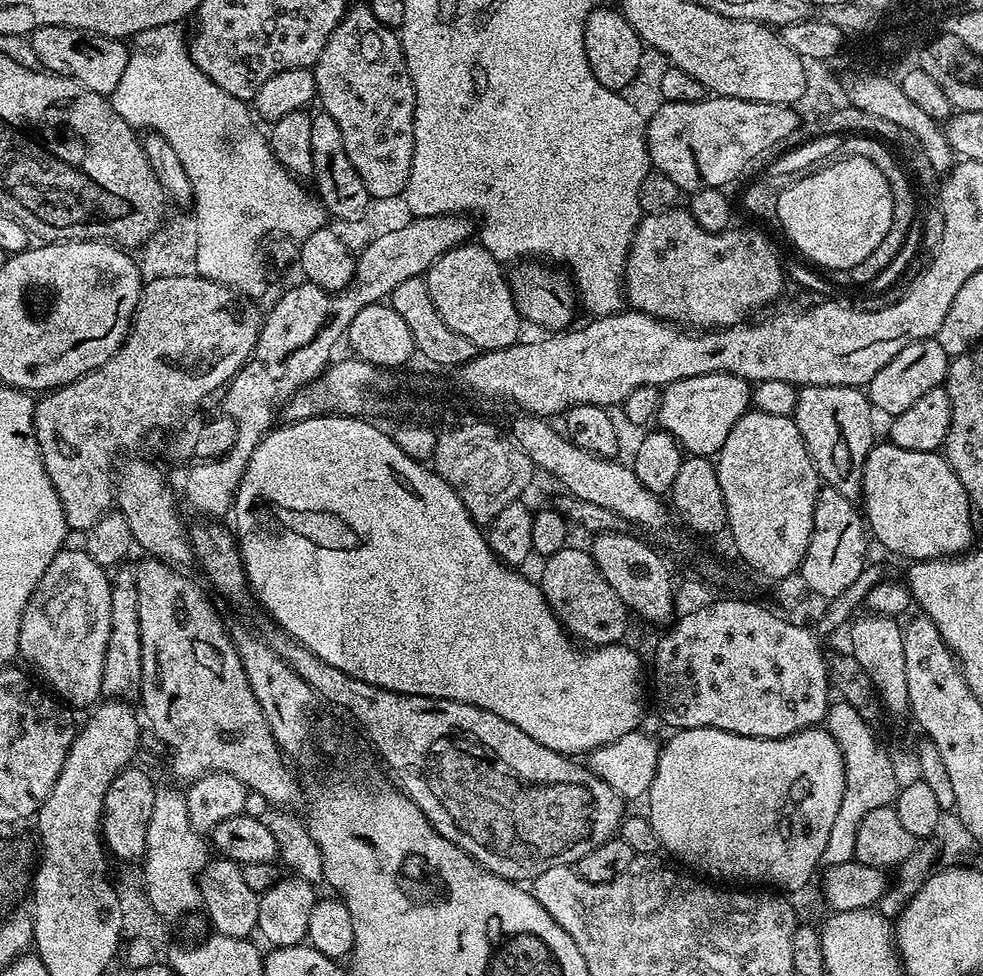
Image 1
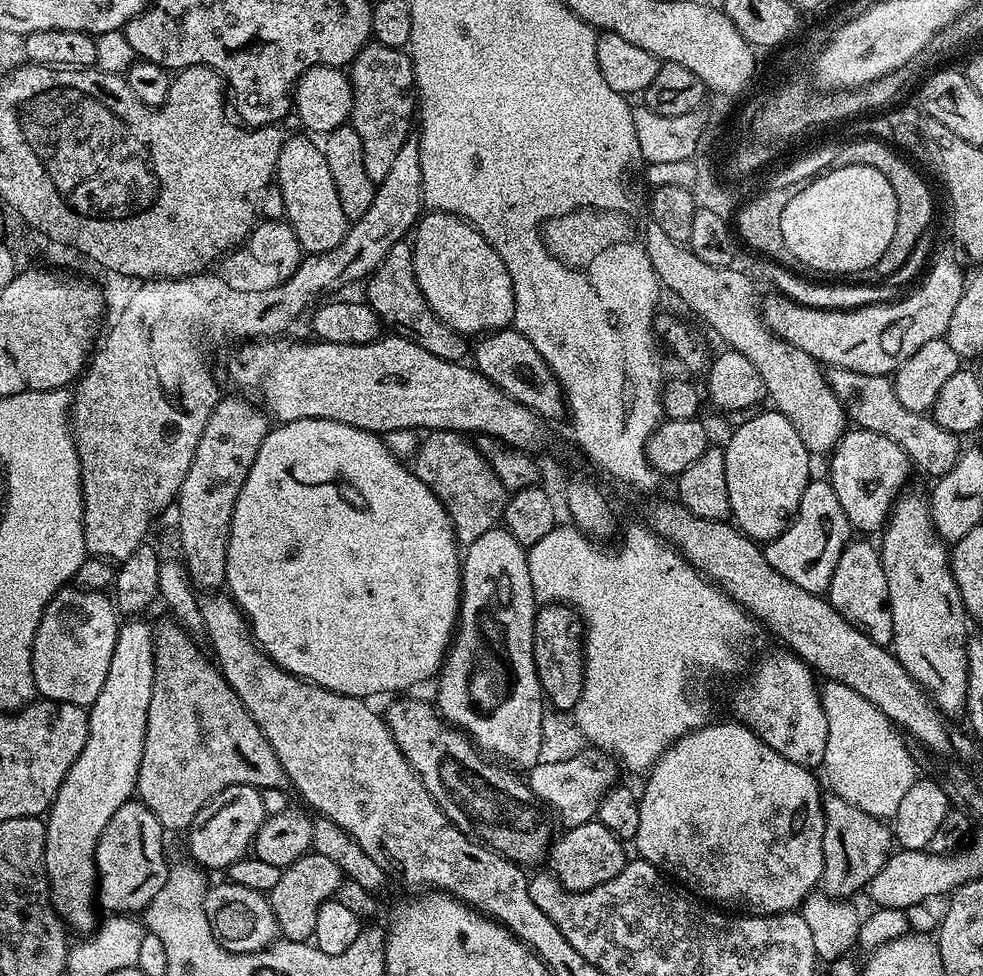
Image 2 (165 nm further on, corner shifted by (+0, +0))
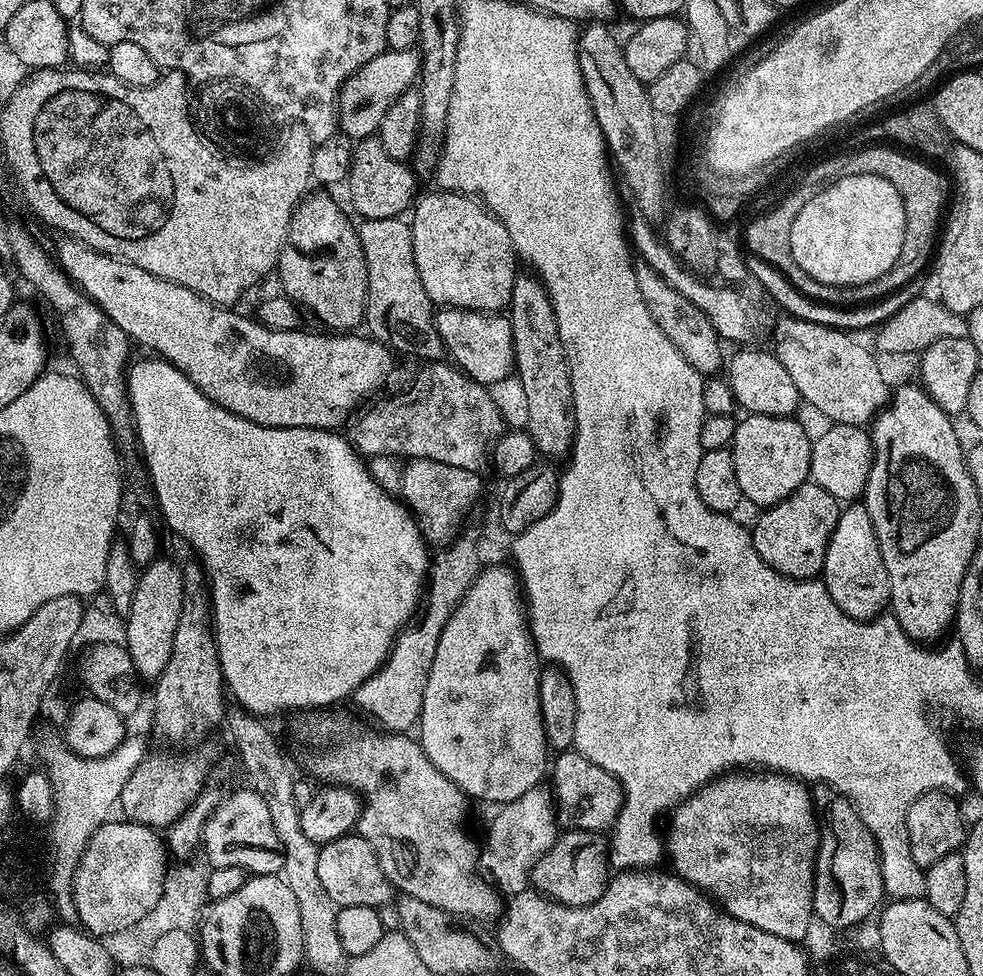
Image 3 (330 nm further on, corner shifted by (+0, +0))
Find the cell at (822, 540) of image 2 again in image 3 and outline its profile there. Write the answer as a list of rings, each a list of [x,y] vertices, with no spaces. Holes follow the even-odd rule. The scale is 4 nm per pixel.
[[[811,482],[800,484],[798,490],[790,493],[785,500],[779,500],[759,513],[756,525],[750,528],[754,550],[758,550],[762,562],[778,570],[778,574],[795,580],[819,577],[824,570],[826,546],[841,511],[841,501],[826,494],[822,486]]]

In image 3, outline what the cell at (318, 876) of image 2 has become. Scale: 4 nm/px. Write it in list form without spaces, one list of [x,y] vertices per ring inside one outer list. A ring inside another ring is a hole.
[[[349,834],[323,845],[318,854],[318,882],[330,894],[337,909],[346,906],[370,906],[377,910],[391,905],[394,900],[392,883],[386,878],[378,856],[359,834]]]

